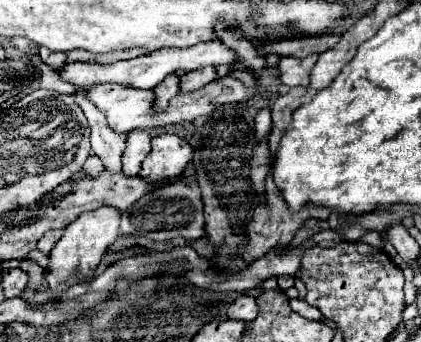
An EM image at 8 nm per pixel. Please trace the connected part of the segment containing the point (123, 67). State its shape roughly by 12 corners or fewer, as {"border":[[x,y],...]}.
{"border":[[221,40],[161,48],[115,64],[73,62],[65,82],[155,88],[171,72],[235,64]]}

